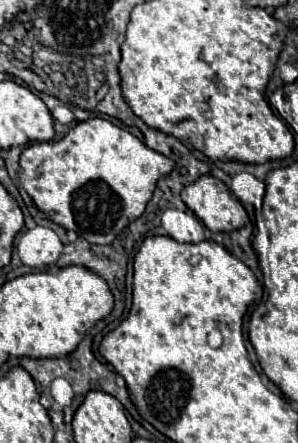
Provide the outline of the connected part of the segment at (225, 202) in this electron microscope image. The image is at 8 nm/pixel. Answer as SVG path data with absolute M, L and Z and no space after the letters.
M208 174L188 184L182 190L182 200L212 232L232 232L248 220L244 206L230 188Z

